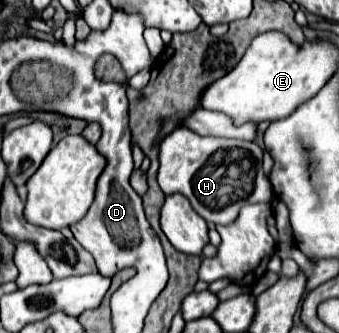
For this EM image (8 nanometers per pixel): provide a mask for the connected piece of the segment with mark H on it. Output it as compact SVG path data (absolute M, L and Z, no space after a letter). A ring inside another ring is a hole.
M181 127L161 141L159 157L157 183L163 193L185 195L207 223L229 225L237 219L243 205L273 199L273 187L263 175L263 149L257 143L213 135L201 137Z

